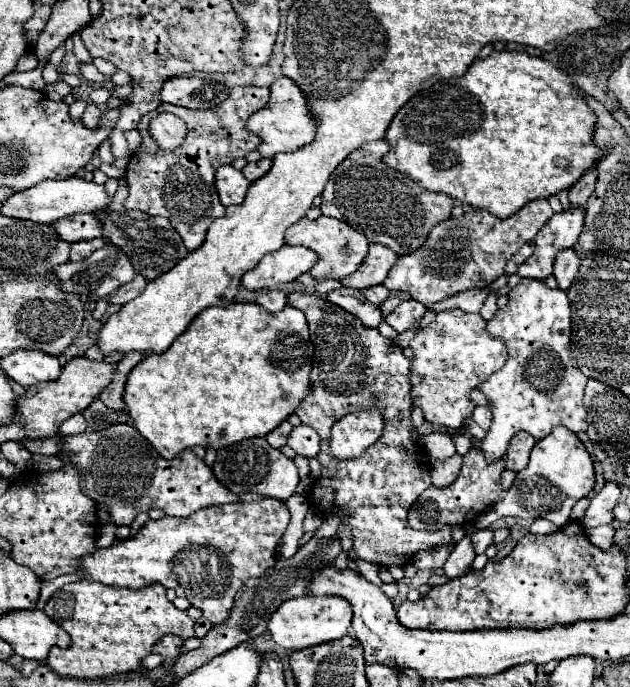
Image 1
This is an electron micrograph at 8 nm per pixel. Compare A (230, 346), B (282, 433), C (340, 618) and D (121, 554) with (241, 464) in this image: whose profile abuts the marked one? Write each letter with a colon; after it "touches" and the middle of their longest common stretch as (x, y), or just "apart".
A: touches (240, 441)
B: touches (270, 444)
C: apart
D: touches (274, 498)

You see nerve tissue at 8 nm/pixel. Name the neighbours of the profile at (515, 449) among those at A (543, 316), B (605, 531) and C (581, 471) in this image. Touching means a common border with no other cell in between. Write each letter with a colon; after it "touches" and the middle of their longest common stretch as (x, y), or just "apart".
A: touches (514, 434)
B: apart
C: touches (528, 457)

